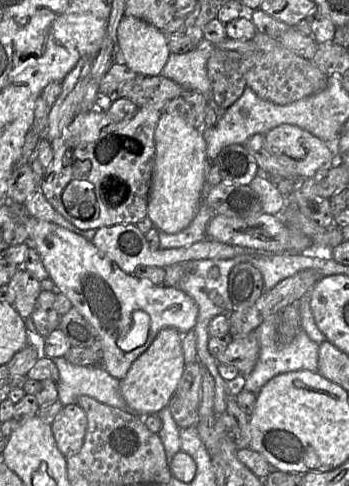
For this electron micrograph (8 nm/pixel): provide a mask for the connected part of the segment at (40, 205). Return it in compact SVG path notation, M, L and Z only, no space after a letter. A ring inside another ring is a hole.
M36 185L36 191L25 202L25 207L30 216L55 223L71 232L83 236L89 241L92 241L96 234L97 229L81 230L59 214L45 198L41 190L41 185Z

